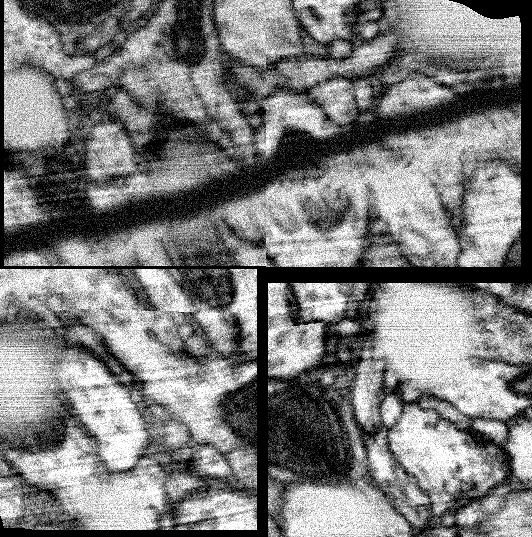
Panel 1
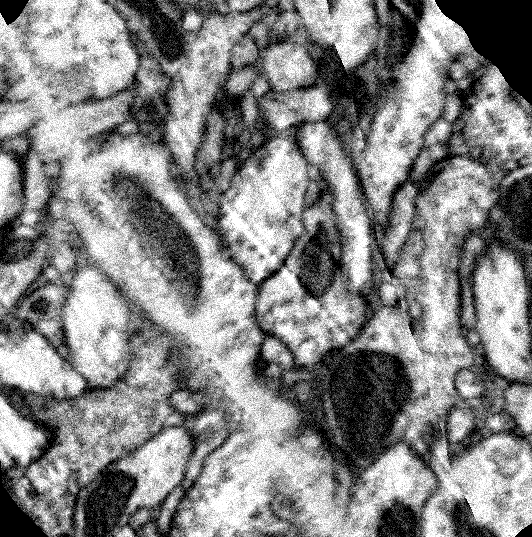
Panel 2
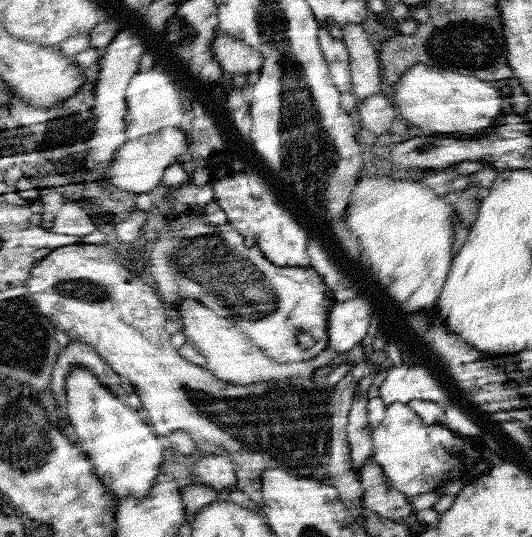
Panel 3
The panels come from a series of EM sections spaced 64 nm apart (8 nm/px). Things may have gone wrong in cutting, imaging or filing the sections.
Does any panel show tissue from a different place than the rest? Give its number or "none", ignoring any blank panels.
none

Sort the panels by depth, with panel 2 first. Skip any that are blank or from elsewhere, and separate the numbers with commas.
2, 1, 3

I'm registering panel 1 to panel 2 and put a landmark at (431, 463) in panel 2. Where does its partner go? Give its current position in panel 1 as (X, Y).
(284, 525)

